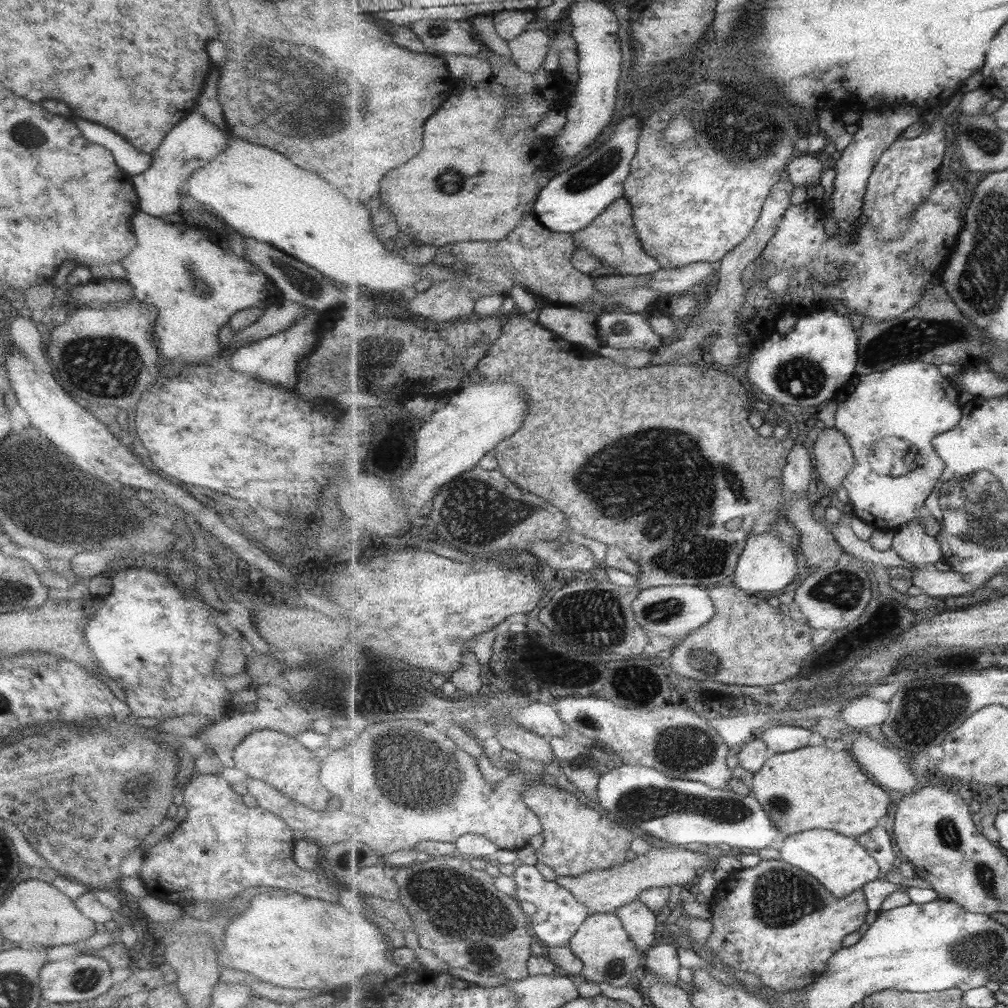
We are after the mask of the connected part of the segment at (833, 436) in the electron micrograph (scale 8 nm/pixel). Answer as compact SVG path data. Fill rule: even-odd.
M824 428L818 433L813 449L819 478L830 489L839 490L856 464L848 440L840 430Z

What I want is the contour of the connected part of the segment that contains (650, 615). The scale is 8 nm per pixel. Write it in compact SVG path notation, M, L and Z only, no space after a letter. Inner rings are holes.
M671 585L646 588L633 603L636 620L644 630L653 632L653 636L686 636L709 624L715 617L715 605L710 592L703 587L693 585Z

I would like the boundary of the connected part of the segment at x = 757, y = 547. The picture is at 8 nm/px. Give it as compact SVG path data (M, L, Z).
M776 531L752 534L748 538L744 552L741 553L735 574L735 586L750 595L777 595L785 586L789 586L799 572L799 556L791 549L791 543L785 542Z

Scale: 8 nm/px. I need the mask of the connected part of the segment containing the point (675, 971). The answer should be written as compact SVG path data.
M656 944L644 954L645 968L656 975L661 976L662 981L674 985L679 978L679 954L676 944Z

